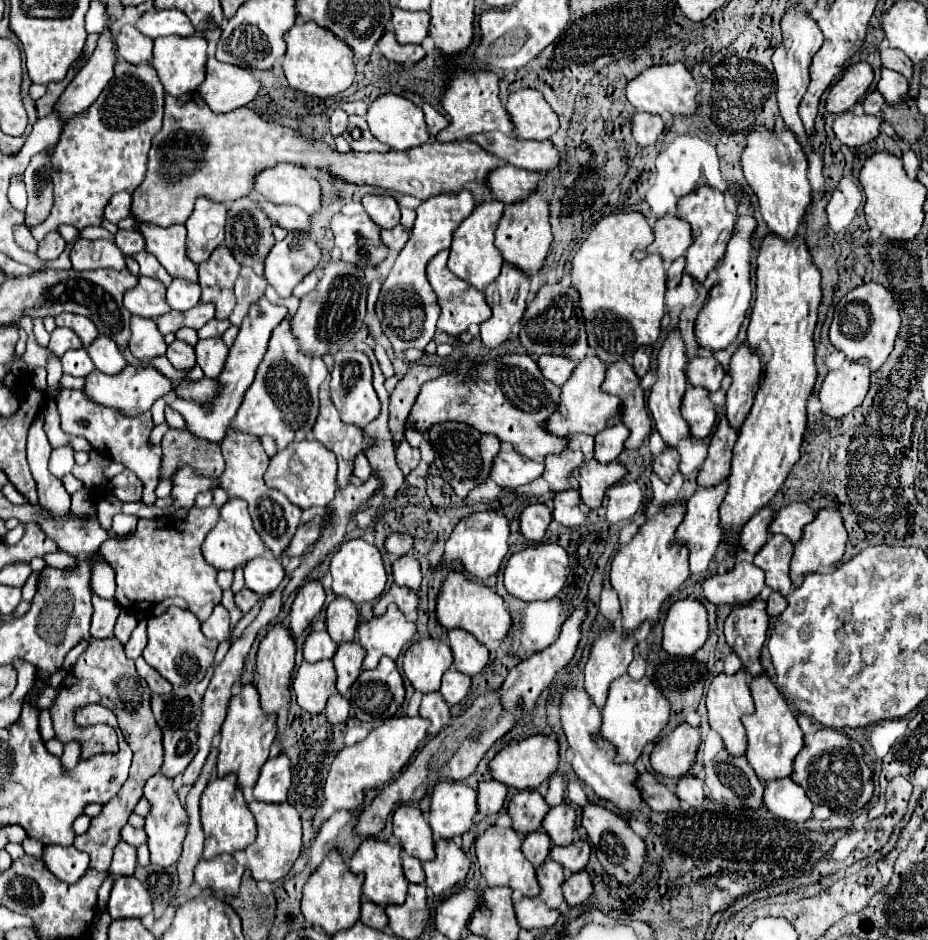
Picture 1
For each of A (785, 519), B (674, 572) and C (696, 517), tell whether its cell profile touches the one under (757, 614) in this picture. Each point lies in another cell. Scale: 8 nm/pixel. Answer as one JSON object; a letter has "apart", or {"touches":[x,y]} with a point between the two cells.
{"A":"apart","B":"apart","C":"apart"}

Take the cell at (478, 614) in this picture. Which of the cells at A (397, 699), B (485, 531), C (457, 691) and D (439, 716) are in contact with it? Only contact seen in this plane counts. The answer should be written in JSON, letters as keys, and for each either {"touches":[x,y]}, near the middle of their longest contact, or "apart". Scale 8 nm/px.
{"A":"apart","B":{"touches":[474,579]},"C":"apart","D":"apart"}

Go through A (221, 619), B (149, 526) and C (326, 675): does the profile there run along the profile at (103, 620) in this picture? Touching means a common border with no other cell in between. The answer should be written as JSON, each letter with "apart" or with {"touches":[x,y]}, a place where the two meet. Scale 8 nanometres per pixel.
{"A":"apart","B":{"touches":[118,603]},"C":"apart"}

